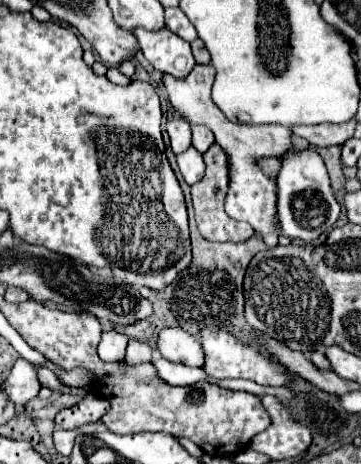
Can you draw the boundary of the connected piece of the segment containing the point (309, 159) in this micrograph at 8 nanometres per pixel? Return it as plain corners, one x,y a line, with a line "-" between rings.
311,149
289,153
287,157
283,157
281,175
277,175
277,189
279,189
277,209
279,209
279,223
283,235
301,243
325,241
331,229
335,229
335,221
339,219
341,205
333,195
323,159

